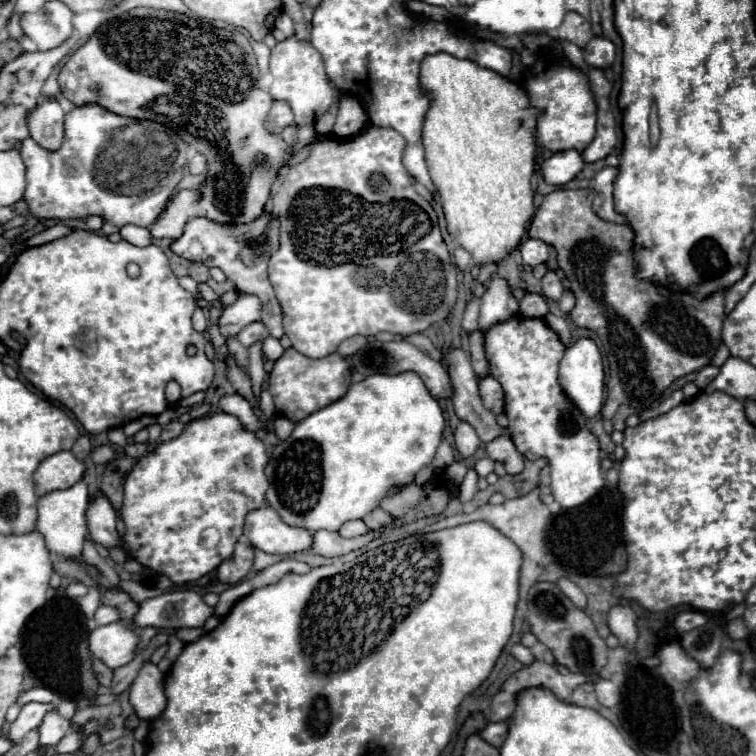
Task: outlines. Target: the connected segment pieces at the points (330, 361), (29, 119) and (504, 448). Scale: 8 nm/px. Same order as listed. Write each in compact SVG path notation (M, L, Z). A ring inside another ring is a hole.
M294 348L286 350L274 362L274 370L270 372L270 378L268 378L268 392L274 398L276 410L292 422L302 422L312 412L342 398L348 386L350 386L350 368L342 356L330 354L324 358L312 360L308 356L302 356Z
M44 98L36 104L34 110L26 114L26 126L30 128L30 136L48 150L58 150L64 138L64 110L58 100Z
M502 434L502 436L494 438L492 442L488 442L486 444L486 452L490 454L492 460L502 462L506 466L508 474L520 474L524 470L524 458L516 450L512 438L506 436L506 434Z

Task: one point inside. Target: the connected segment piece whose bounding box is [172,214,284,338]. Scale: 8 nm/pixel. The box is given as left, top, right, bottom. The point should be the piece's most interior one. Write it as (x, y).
(242, 252)

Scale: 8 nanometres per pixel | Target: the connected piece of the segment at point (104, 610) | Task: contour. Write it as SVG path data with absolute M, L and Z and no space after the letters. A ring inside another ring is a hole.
M100 606L92 618L92 624L94 626L102 626L102 624L110 624L110 622L118 622L120 616L116 612L116 608L112 606Z

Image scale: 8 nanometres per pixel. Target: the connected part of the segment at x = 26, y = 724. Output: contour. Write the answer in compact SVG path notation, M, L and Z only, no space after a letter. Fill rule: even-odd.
M30 702L22 708L20 716L16 718L16 722L10 726L10 740L12 742L20 742L32 728L36 728L42 722L42 716L46 716L46 712L50 712L50 708L56 708L52 702L42 704L42 702Z

